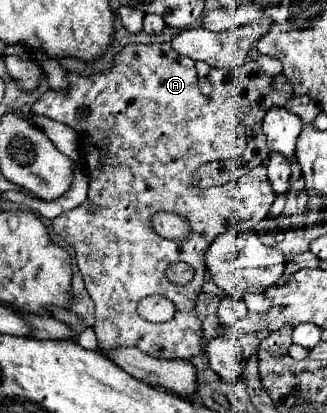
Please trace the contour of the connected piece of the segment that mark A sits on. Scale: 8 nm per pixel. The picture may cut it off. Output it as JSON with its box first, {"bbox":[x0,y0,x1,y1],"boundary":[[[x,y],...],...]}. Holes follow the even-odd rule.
{"bbox":[32,43,276,359],"boundary":[[[170,43],[126,45],[114,55],[114,65],[108,71],[94,75],[66,71],[66,79],[68,87],[48,89],[32,105],[32,113],[70,125],[80,133],[82,139],[84,171],[88,175],[88,199],[84,205],[54,217],[52,227],[76,251],[78,269],[84,275],[86,289],[96,303],[94,331],[100,343],[100,351],[108,355],[110,351],[122,347],[136,347],[158,359],[192,359],[200,353],[204,337],[202,321],[196,313],[196,299],[206,273],[204,253],[220,233],[250,231],[260,219],[268,215],[276,193],[270,187],[267,169],[259,165],[246,177],[220,187],[200,189],[192,183],[192,175],[202,163],[220,161],[224,159],[224,153],[244,151],[244,125],[234,115],[222,111],[210,97],[202,95],[194,61],[176,53]],[[82,107],[90,109],[88,119],[80,119]],[[158,211],[184,217],[190,227],[186,239],[172,241],[160,237],[152,227],[152,217]],[[176,261],[186,261],[194,267],[194,279],[188,285],[178,287],[166,279],[166,267]],[[148,295],[164,295],[176,305],[176,315],[172,321],[148,323],[138,315],[136,305]]]}

